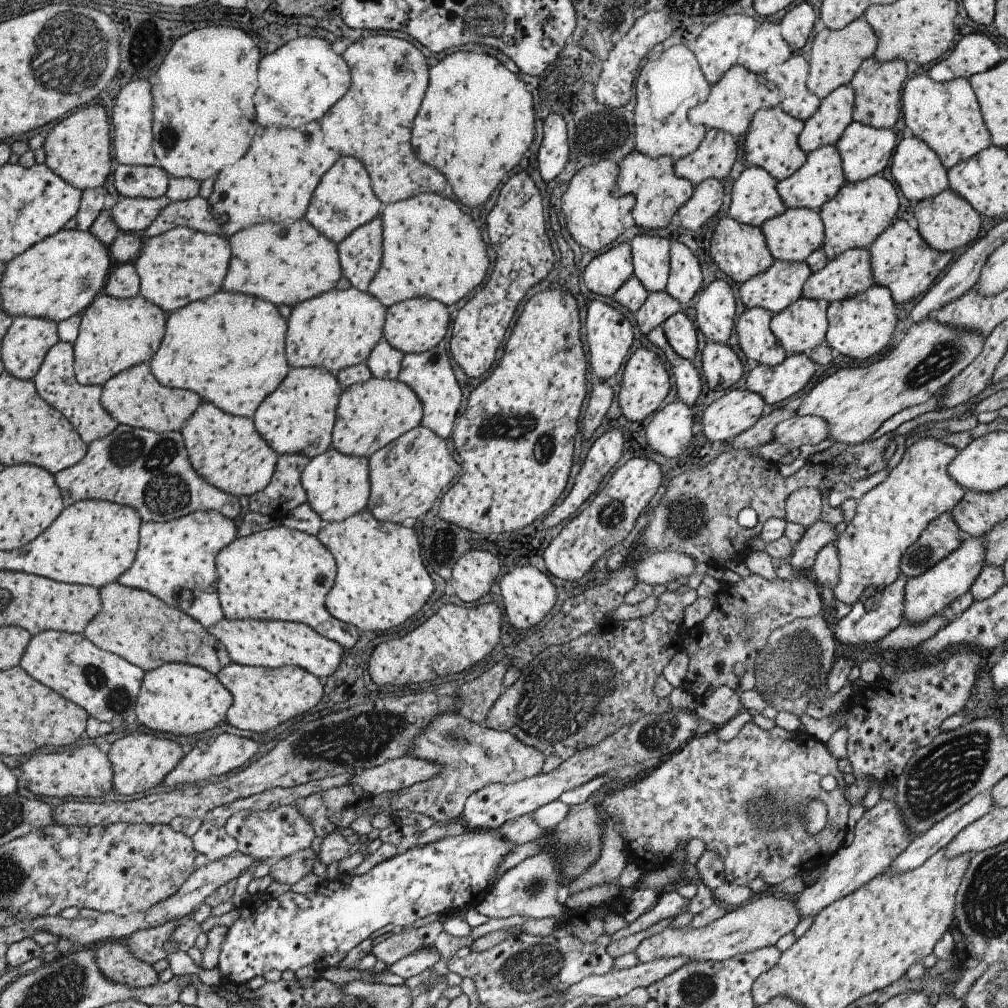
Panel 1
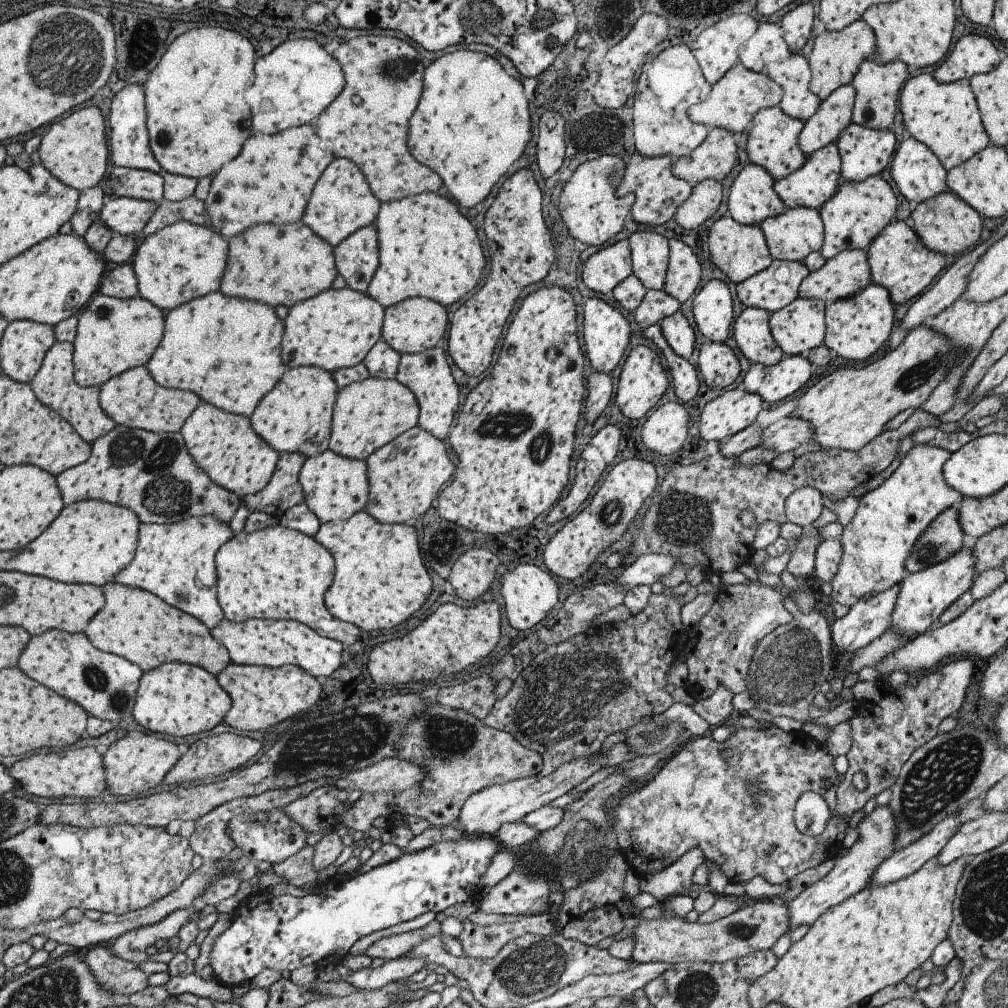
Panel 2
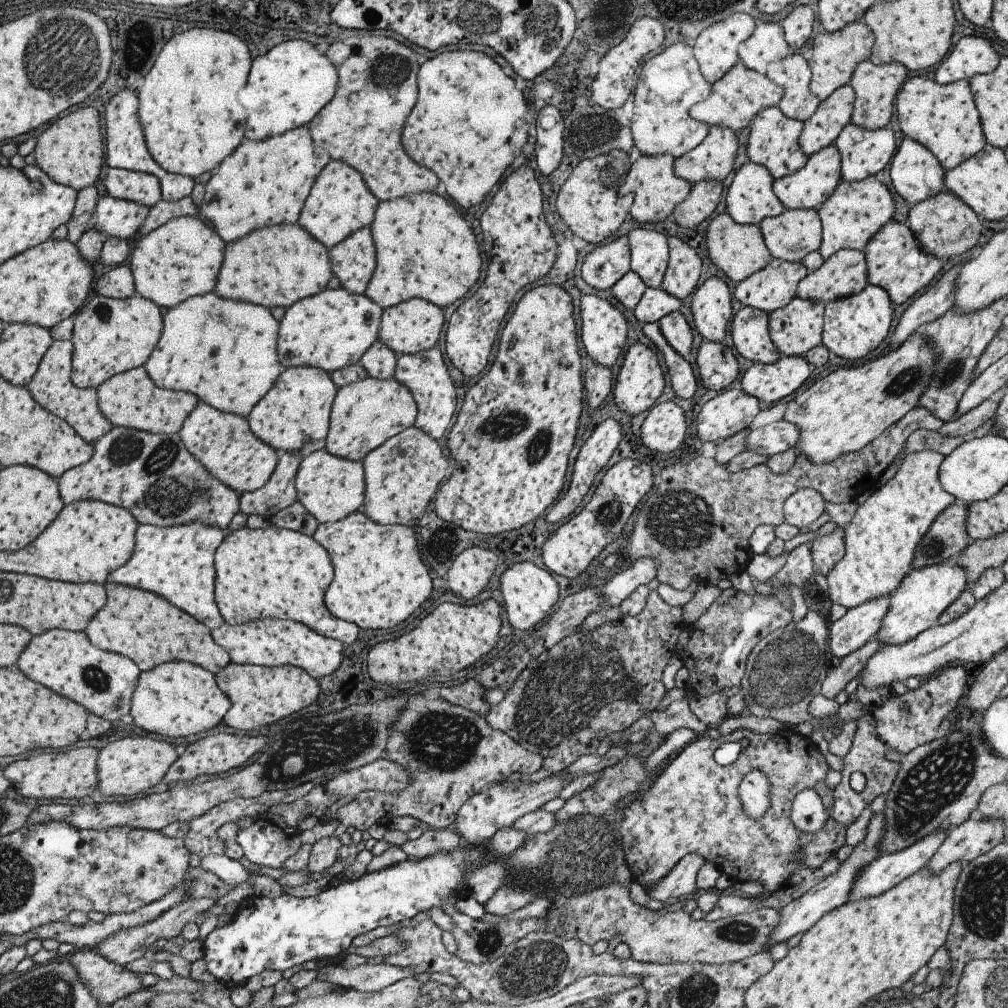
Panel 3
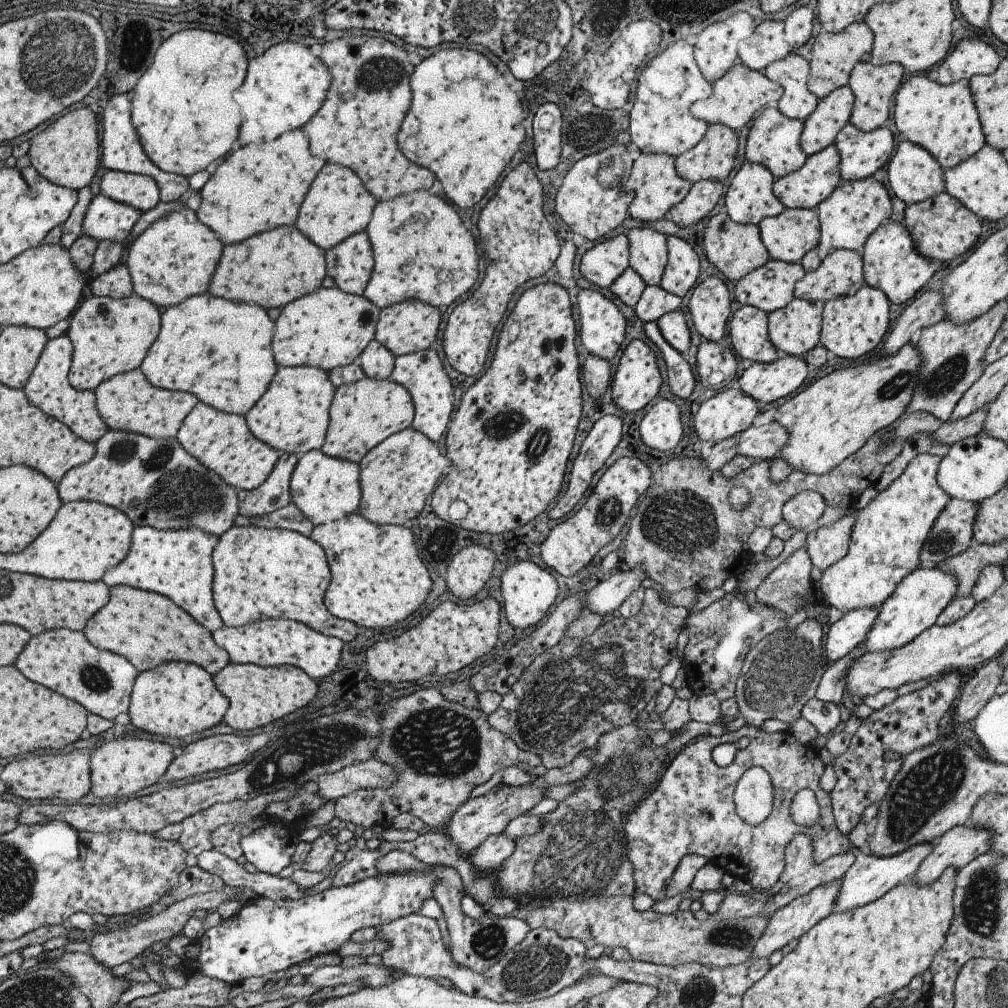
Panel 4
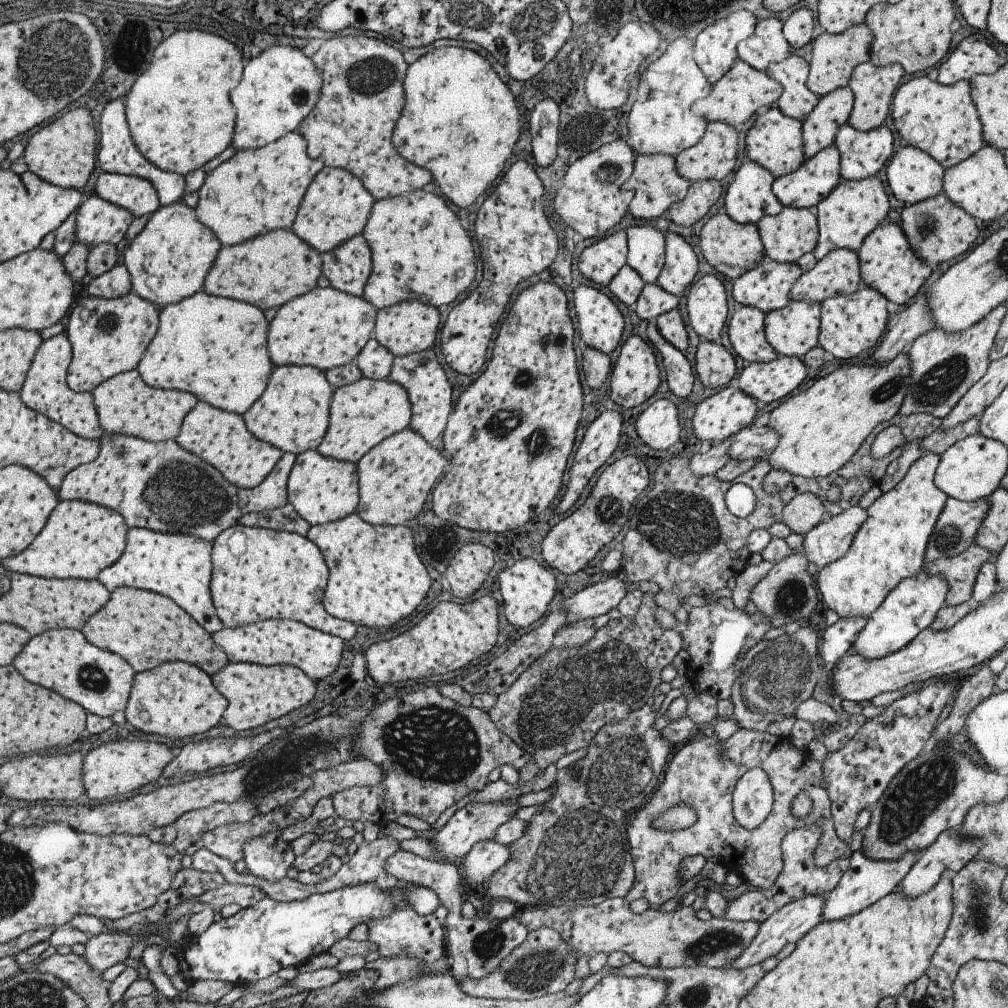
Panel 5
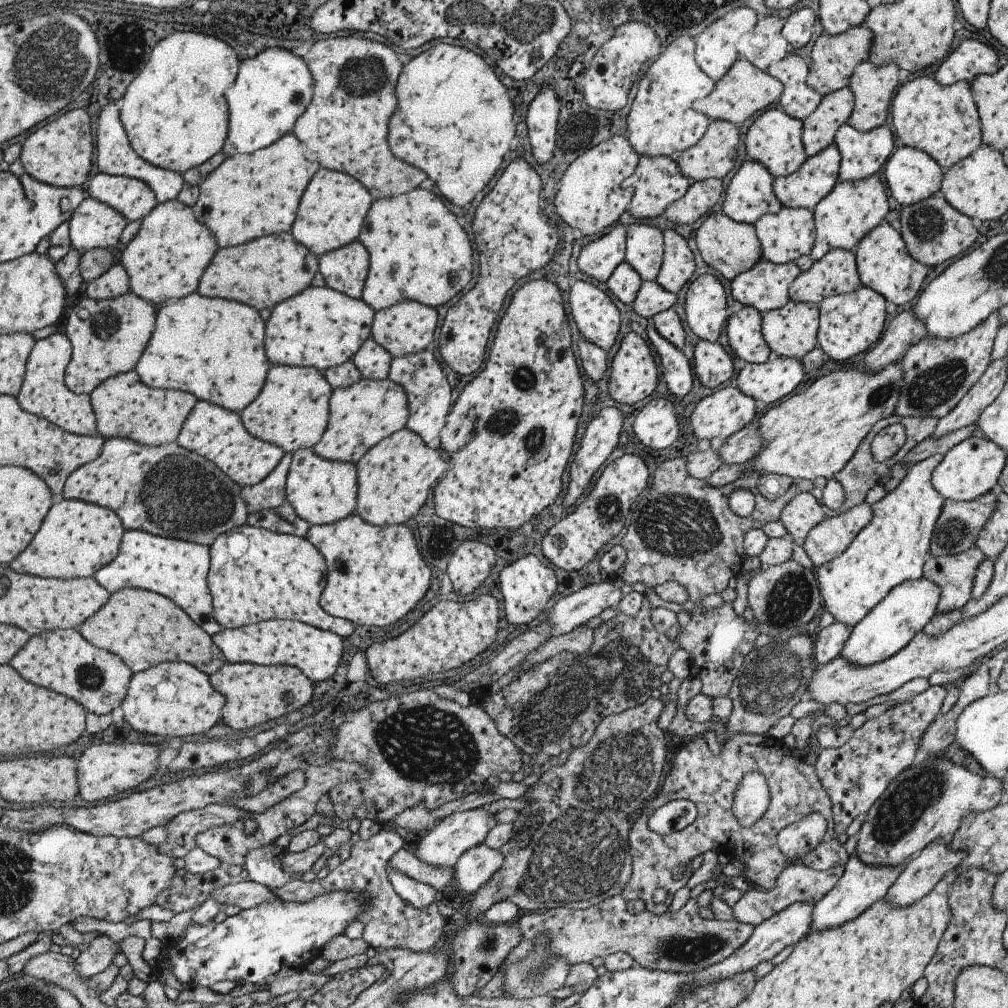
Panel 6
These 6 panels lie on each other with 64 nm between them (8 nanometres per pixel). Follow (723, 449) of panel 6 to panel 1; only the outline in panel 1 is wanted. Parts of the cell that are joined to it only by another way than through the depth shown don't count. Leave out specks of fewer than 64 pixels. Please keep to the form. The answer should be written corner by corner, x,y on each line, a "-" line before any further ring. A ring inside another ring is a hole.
796,415
775,428
773,440
792,450
802,444
820,444
830,433
827,420
816,415

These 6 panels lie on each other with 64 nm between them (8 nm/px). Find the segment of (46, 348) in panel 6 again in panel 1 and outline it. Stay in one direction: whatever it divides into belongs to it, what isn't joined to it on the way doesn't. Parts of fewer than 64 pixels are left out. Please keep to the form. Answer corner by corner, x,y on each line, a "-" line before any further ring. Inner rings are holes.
58,341
44,357
40,365
38,374
34,376
36,390
38,394
56,410
59,410
72,423
81,439
89,445
92,441
107,437
119,422
108,414
101,405
100,385
81,385
76,380
73,364
75,358
73,354
73,344

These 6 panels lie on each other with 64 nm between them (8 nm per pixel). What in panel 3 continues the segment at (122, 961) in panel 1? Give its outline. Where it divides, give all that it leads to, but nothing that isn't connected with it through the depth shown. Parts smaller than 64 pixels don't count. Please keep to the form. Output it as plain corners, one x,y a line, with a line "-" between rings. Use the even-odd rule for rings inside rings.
96,949
78,952
69,961
76,967
80,978
101,1005
111,1005
115,1000
134,994
143,988
141,975
127,970
124,965
109,961

